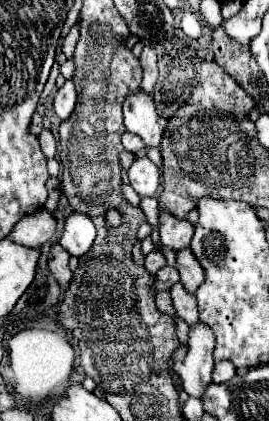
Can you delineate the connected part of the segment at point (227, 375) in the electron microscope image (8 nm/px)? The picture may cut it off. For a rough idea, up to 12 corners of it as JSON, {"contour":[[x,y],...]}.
{"contour":[[215,361],[213,381],[225,383],[235,375],[235,365]]}

